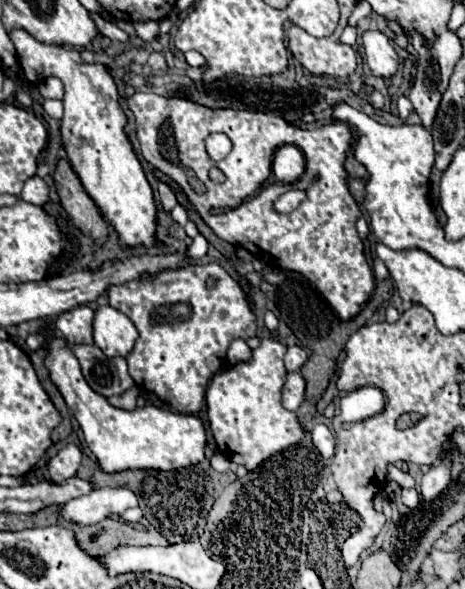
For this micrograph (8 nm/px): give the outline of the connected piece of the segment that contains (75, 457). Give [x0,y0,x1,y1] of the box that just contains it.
[49,444,81,482]

